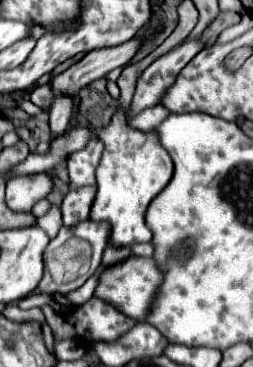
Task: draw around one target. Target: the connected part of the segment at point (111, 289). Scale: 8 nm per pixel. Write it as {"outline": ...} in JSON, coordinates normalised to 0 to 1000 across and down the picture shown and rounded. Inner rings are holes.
{"outline":[[[518,695],[478,717],[455,717],[455,722],[431,722],[431,728],[399,733],[368,804],[423,820],[423,826],[439,826],[478,853],[494,853],[494,858],[510,858],[542,875],[565,875],[581,864],[581,847],[597,837],[597,820],[605,820],[636,766],[644,766],[644,749],[636,749],[636,738],[621,733],[621,722],[597,700]]]}

